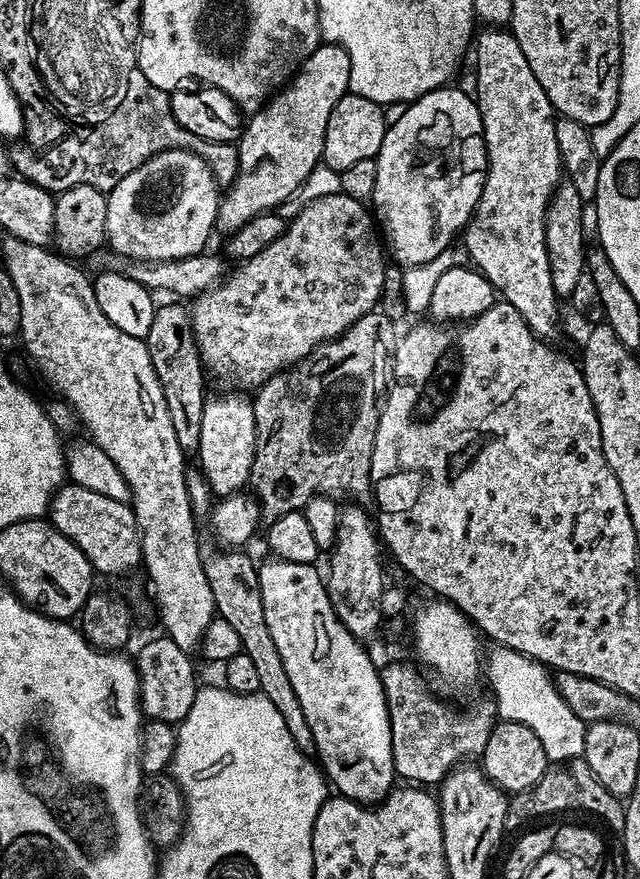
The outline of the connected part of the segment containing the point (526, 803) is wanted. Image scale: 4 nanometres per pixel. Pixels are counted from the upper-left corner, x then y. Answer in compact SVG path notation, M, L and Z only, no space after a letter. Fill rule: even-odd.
M583 758L553 763L544 771L544 777L533 788L515 793L508 802L504 827L508 830L520 830L528 824L527 820L532 820L535 816L552 818L555 812L589 812L590 815L605 820L616 834L624 831L624 804L621 797L610 794L610 790L606 790L606 786L602 786L602 782L594 778L594 770L590 770L590 766Z

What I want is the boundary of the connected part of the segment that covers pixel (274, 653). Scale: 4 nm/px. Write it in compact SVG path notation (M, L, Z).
M220 550L213 556L204 556L206 578L210 582L210 591L214 594L216 615L228 625L234 626L238 633L238 642L242 655L254 662L254 671L258 674L258 690L270 702L274 702L278 714L286 721L286 730L290 730L290 738L298 746L298 750L315 753L314 738L310 734L310 722L306 722L306 714L302 714L302 705L298 702L298 694L294 694L294 686L290 686L290 677L286 674L286 666L282 666L282 658L278 655L278 646L274 646L274 637L266 626L266 614L262 611L262 590L258 582L258 564L244 553L244 550Z

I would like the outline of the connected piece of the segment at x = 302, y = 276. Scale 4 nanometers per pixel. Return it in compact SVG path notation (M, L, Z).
M341 191L338 194L330 194L326 198L318 198L314 202L310 202L293 220L287 221L283 234L274 242L270 242L270 246L266 246L266 250L262 250L262 254L254 254L254 258L243 261L237 267L240 268L237 272L229 271L220 283L208 288L191 301L192 329L194 330L194 338L200 351L200 360L204 364L205 373L211 379L213 376L218 383L225 384L223 387L228 390L259 389L264 381L269 380L278 372L283 372L285 368L296 364L302 357L308 356L319 344L325 344L326 341L341 336L353 322L365 316L367 312L373 311L381 303L384 295L384 277L386 275L384 258L386 260L386 252L382 247L381 237L378 235L378 224L373 213L366 207L365 201L350 198Z

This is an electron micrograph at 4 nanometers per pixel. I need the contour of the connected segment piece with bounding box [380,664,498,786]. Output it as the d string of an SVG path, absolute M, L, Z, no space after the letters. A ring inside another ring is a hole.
M388 664L380 668L380 681L390 714L394 766L401 781L416 786L436 786L453 768L467 761L464 760L467 756L472 756L475 752L476 755L483 753L492 733L492 725L498 720L496 706L491 699L485 698L481 704L476 704L465 712L455 712L444 705L447 703L443 699L429 691L425 677L413 668L408 664Z

